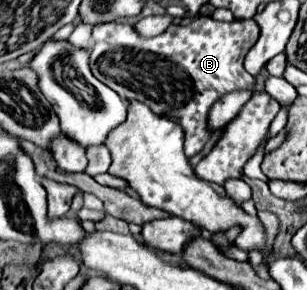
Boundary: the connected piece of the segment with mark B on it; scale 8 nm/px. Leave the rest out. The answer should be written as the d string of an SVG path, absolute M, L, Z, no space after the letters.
M198 16L190 24L172 24L162 34L154 38L140 38L130 24L120 22L102 22L94 24L92 28L92 52L90 52L90 68L92 74L102 82L108 84L116 94L126 100L140 100L148 104L156 114L168 116L180 122L186 134L184 152L188 158L202 152L206 142L212 136L208 126L210 108L224 96L234 90L248 90L256 86L252 74L244 70L244 56L258 40L258 24L254 20L232 20L220 22L212 16Z

